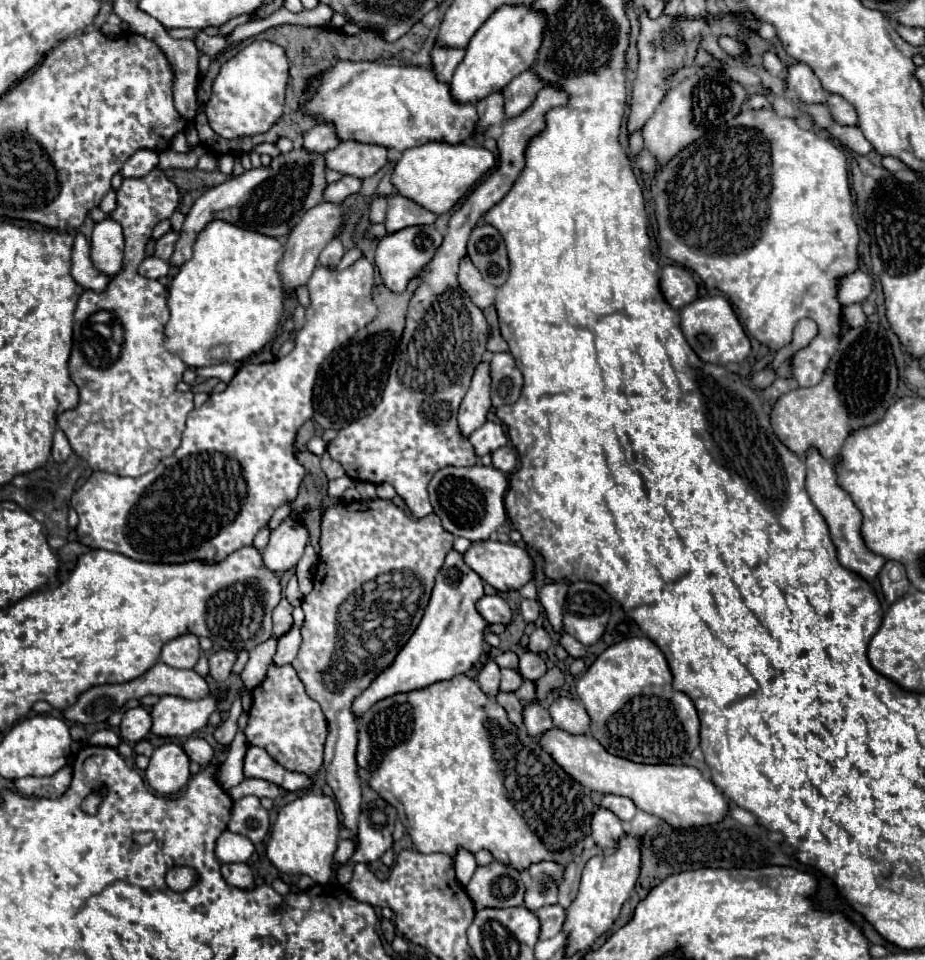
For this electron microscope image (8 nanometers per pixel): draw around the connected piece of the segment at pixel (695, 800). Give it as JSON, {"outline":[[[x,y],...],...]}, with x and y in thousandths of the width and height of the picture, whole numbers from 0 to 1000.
{"outline":[[[597,759],[590,764],[590,768],[584,768],[584,776],[599,789],[599,793],[603,793],[603,797],[608,797],[608,801],[612,801],[612,805],[616,805],[616,809],[621,809],[631,820],[646,826],[681,830],[690,843],[711,849],[729,861],[776,857],[783,853],[789,839],[783,826],[774,822],[770,814],[761,811],[752,799],[683,795],[659,786],[642,768],[638,768],[638,764],[621,768],[608,759]]]}

